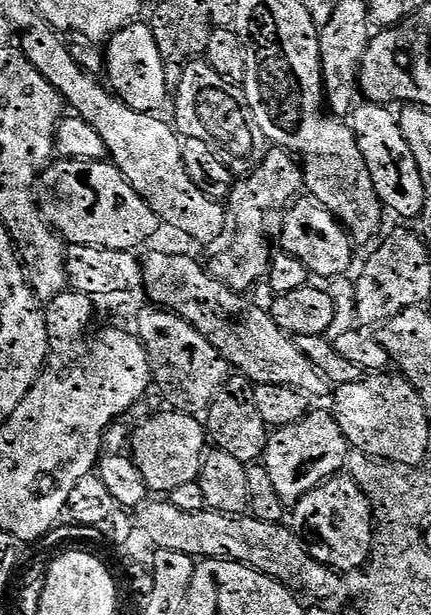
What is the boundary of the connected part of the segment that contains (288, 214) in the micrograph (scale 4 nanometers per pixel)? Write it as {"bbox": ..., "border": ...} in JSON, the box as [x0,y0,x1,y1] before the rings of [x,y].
{"bbox":[282,197,351,279],"border":[[[299,197],[284,210],[282,239],[282,250],[297,257],[297,261],[306,265],[312,276],[320,275],[323,279],[335,279],[338,275],[345,274],[347,266],[351,263],[351,236],[333,213],[329,213],[315,198]]]}

